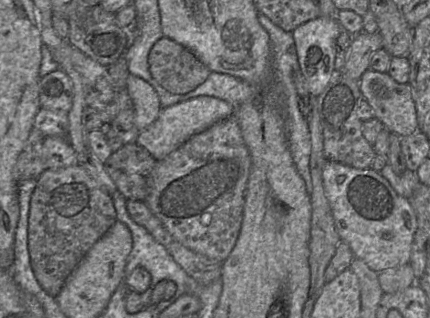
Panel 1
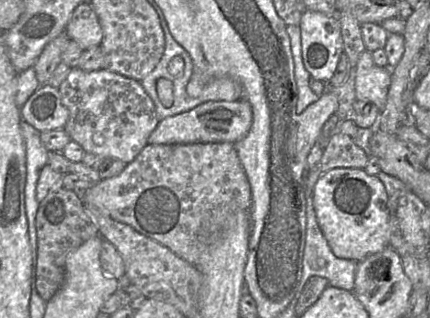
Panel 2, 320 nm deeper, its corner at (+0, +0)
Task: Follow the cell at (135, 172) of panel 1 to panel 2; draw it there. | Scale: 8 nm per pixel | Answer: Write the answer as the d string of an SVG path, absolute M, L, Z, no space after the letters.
M49 151L47 164L62 176L63 187L76 192L84 192L101 181L98 170L70 161L61 152Z

